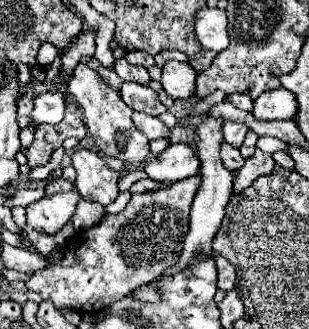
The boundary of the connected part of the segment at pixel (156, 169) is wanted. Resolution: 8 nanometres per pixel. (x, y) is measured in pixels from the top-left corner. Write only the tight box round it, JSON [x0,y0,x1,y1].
[144,144,200,184]

